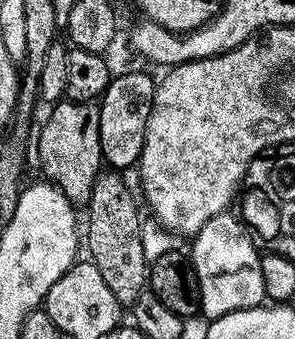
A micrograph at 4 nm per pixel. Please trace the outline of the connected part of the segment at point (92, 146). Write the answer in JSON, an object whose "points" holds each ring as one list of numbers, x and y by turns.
{"points":[[64,98,53,103,52,113,39,125,41,137,38,138,38,154,42,162,42,172,47,179,63,192,73,205,87,205,94,190,96,177,102,171,102,142,98,134,100,109,95,103,76,103]]}

